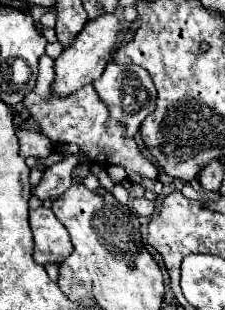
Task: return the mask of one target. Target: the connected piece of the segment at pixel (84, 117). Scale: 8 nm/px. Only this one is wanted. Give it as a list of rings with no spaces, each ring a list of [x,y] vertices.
[[[43,55],[39,59],[39,81],[35,89],[23,99],[29,117],[41,127],[41,131],[53,143],[75,143],[81,151],[85,151],[91,157],[93,163],[101,167],[121,165],[127,171],[127,179],[131,183],[139,183],[143,177],[159,179],[159,169],[149,159],[143,157],[135,139],[125,135],[125,125],[109,117],[109,111],[105,103],[97,99],[97,91],[93,89],[93,85],[85,85],[83,89],[71,93],[69,97],[55,97],[53,79],[55,79],[53,59]]]

